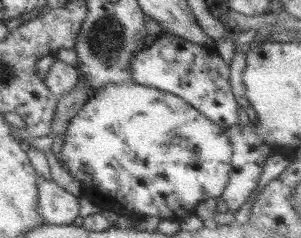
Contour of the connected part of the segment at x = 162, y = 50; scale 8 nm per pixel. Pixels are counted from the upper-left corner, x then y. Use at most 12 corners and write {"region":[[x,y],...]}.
{"region":[[162,35],[131,61],[134,82],[238,124],[232,67],[212,47]]}

